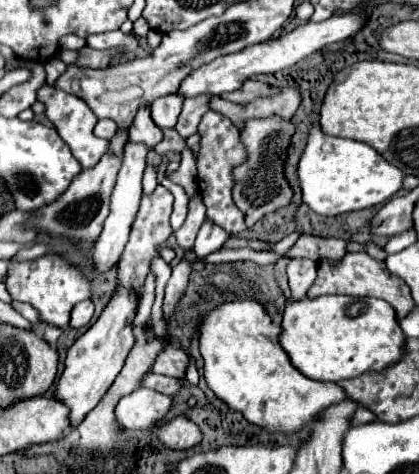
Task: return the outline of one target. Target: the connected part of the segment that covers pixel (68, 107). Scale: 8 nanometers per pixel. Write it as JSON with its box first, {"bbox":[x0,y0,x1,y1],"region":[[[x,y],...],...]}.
{"bbox":[37,85,107,169],"region":[[[43,85],[43,87],[39,89],[37,97],[39,97],[39,101],[45,103],[45,107],[47,107],[45,115],[49,117],[49,121],[51,121],[53,127],[57,129],[59,137],[69,145],[73,157],[81,163],[81,167],[83,167],[83,169],[93,167],[93,165],[101,159],[101,155],[107,151],[107,141],[97,139],[97,137],[93,135],[93,127],[95,127],[95,123],[97,123],[97,117],[95,117],[95,113],[89,109],[89,105],[87,105],[85,101],[81,101],[77,95],[65,93],[63,89],[53,87],[53,85]]]}

